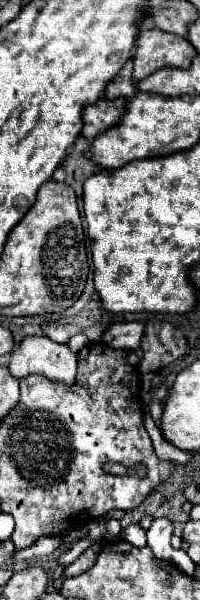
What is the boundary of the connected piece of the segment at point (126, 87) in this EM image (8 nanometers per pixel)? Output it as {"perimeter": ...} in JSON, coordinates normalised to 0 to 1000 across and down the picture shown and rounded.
{"perimeter":[[[625,107],[615,117],[545,137],[535,150],[525,150],[525,160],[615,160],[615,163],[645,163],[675,157],[675,147],[665,147],[665,133],[655,133],[655,107]]]}

